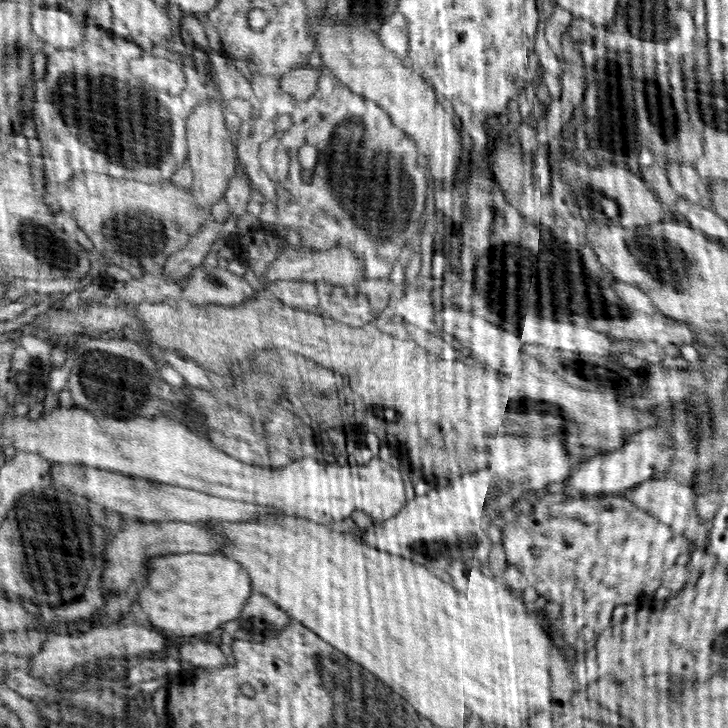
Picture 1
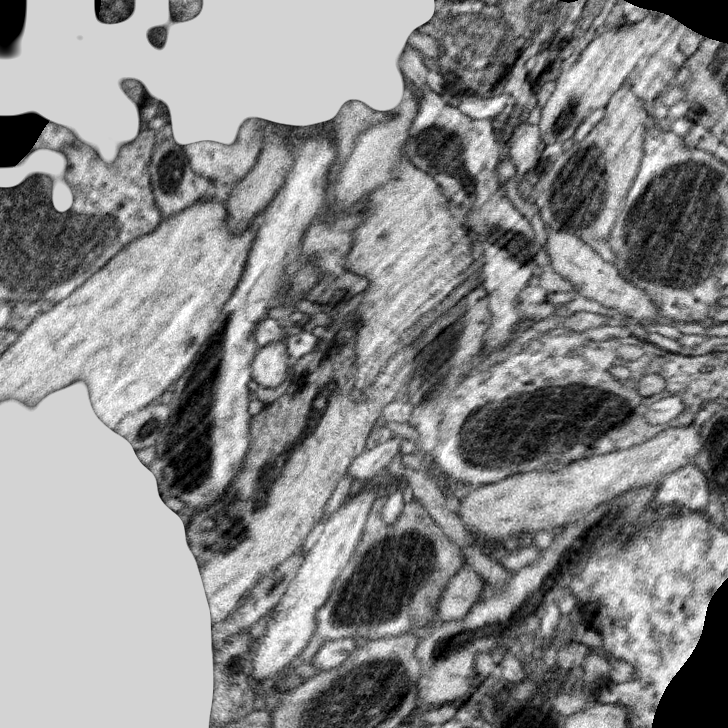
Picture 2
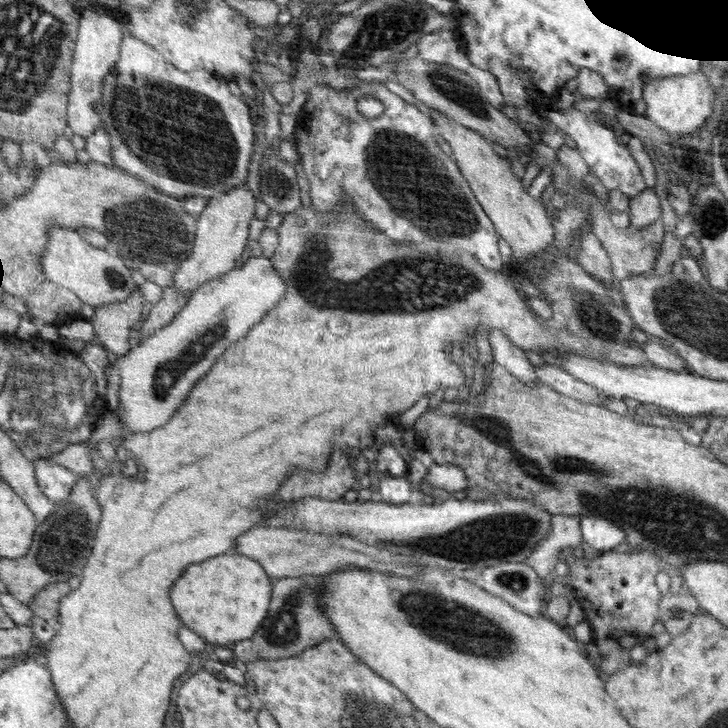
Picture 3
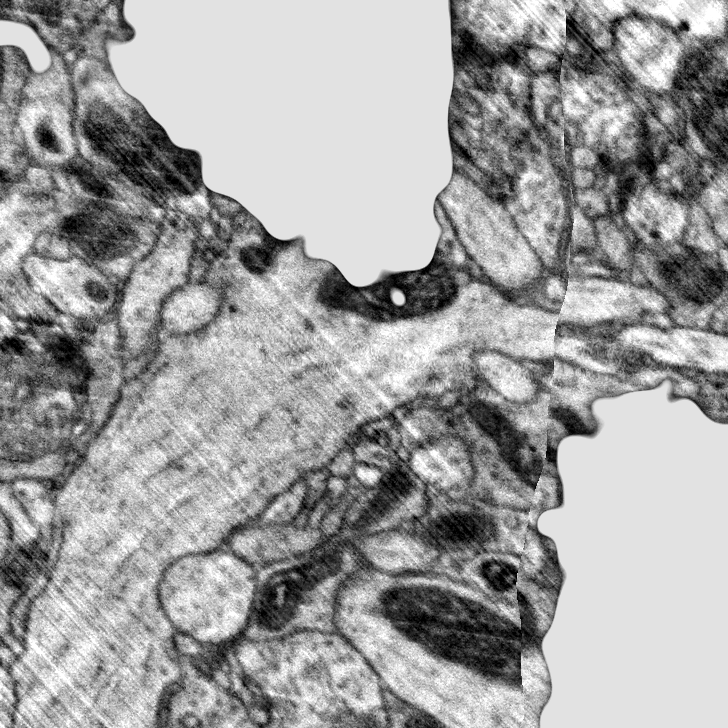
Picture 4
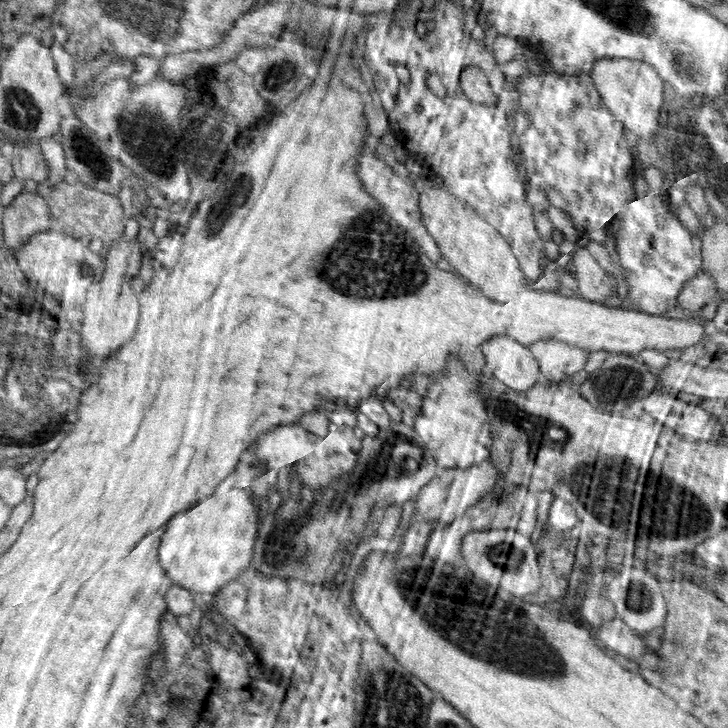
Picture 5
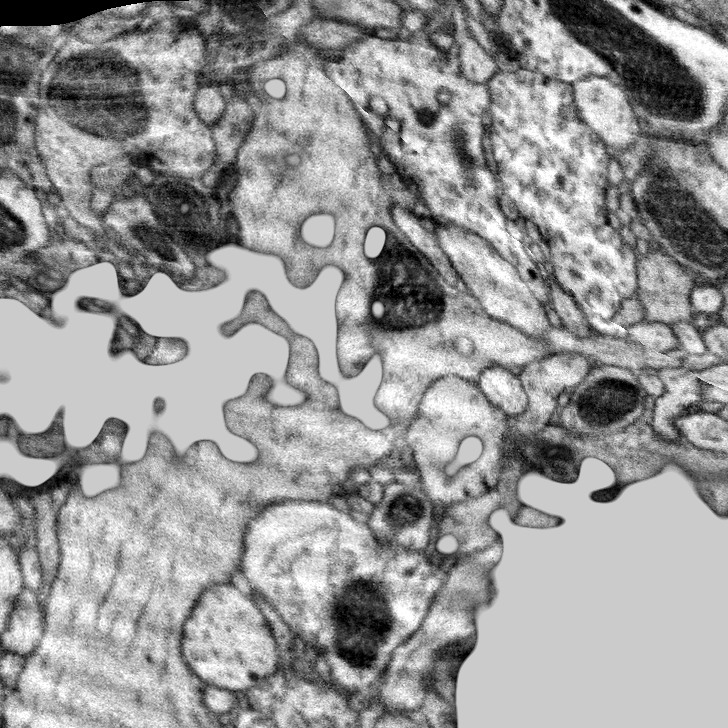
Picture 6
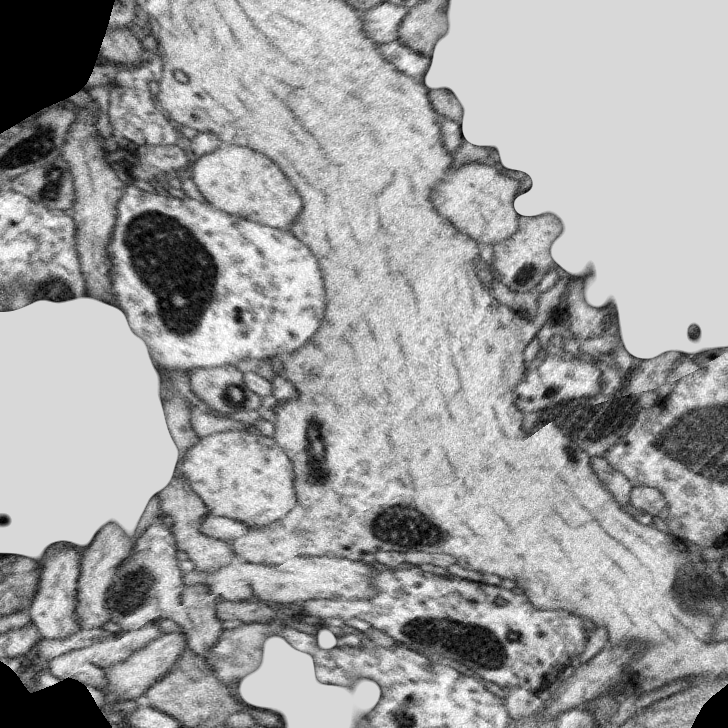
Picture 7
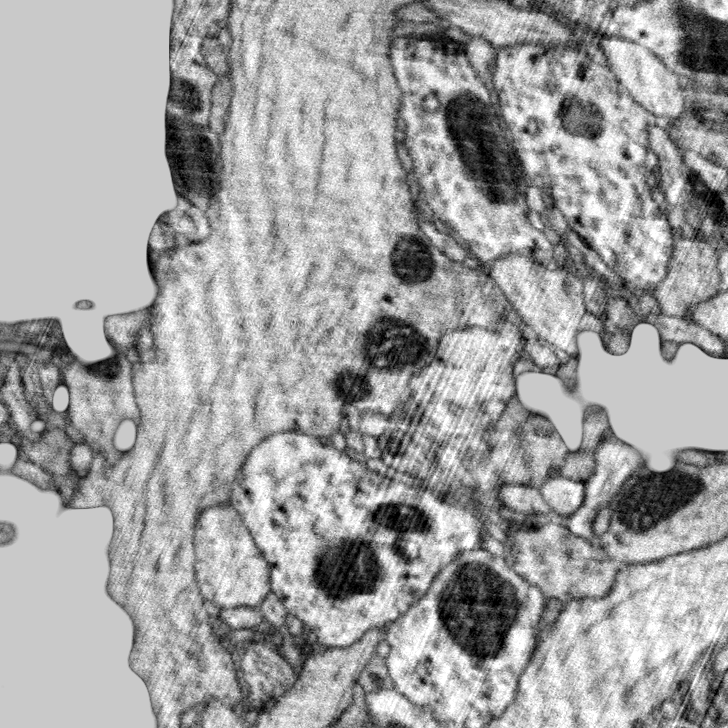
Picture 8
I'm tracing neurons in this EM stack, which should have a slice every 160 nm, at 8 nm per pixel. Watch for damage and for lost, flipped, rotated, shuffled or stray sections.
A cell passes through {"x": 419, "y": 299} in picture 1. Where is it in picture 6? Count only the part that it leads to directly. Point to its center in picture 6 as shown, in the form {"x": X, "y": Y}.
{"x": 501, "y": 387}

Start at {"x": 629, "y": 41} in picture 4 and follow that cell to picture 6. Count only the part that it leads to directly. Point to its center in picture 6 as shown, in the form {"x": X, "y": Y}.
{"x": 602, "y": 105}

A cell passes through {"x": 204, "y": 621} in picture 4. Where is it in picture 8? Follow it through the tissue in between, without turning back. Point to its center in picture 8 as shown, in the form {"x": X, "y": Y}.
{"x": 233, "y": 573}

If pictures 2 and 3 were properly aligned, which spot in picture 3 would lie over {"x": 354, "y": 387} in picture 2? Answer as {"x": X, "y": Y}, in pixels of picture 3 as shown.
{"x": 423, "y": 379}

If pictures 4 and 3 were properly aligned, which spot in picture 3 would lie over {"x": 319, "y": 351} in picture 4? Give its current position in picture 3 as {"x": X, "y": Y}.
{"x": 357, "y": 352}

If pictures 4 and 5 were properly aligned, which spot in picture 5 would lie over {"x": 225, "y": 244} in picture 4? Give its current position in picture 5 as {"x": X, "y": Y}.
{"x": 192, "y": 221}

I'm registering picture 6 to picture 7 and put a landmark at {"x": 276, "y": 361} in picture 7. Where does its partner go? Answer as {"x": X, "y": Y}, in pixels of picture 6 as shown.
{"x": 341, "y": 502}

